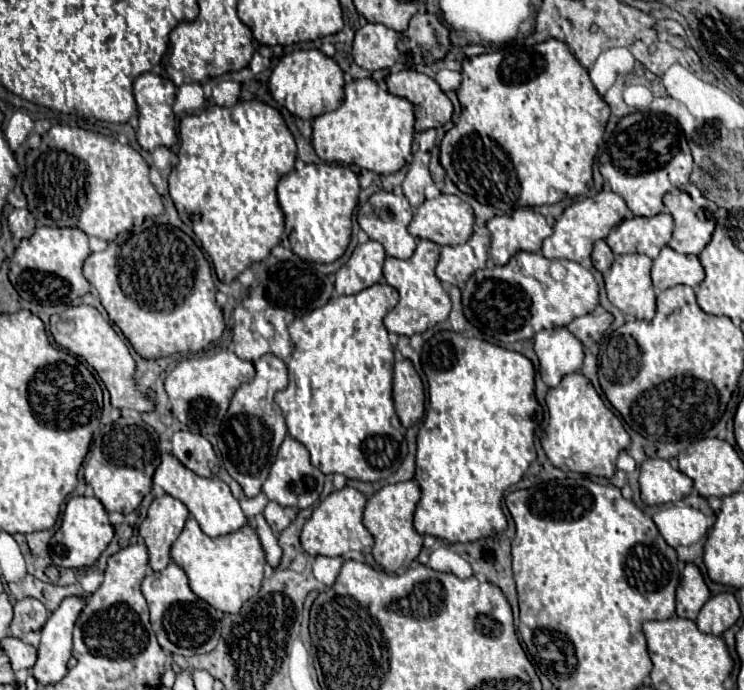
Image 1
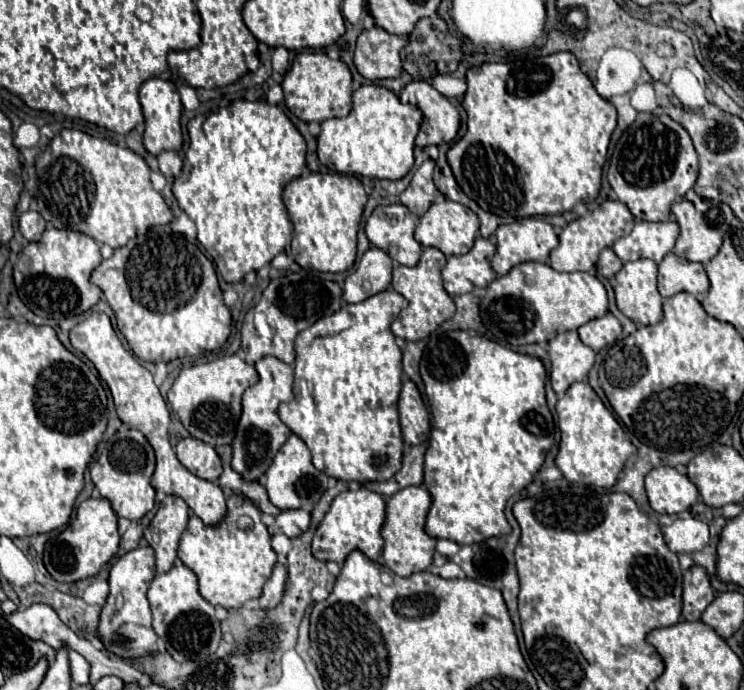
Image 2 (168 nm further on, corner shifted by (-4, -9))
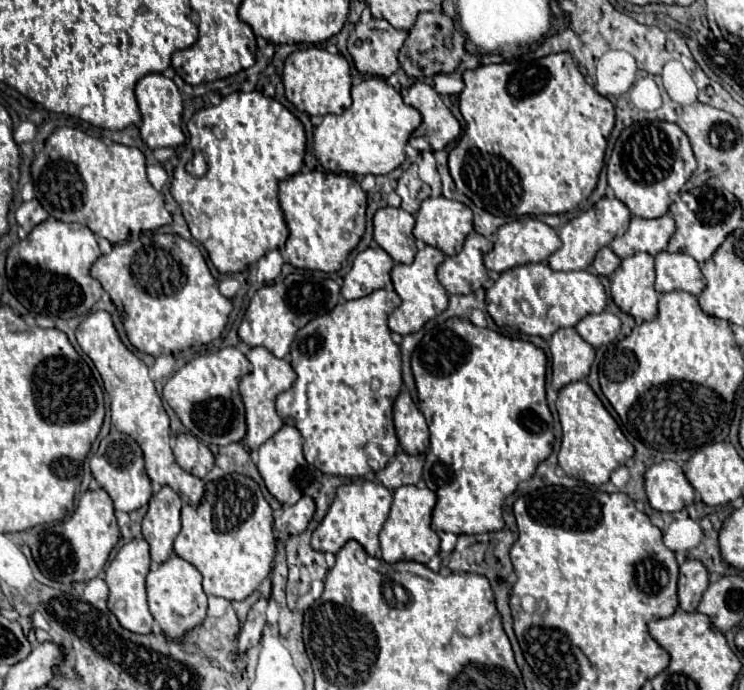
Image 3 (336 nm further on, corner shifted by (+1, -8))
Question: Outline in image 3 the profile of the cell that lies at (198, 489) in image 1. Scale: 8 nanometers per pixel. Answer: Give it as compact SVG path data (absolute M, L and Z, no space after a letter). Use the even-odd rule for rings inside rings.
M95 311L95 313L86 315L79 323L75 337L77 337L77 343L83 349L83 353L95 363L97 371L103 377L105 391L109 393L109 399L111 399L113 425L121 433L135 437L135 441L143 449L145 469L147 469L149 479L156 486L168 485L181 497L183 503L197 507L205 495L205 481L183 471L177 465L173 451L169 447L169 417L163 409L163 403L155 391L153 381L147 375L147 365L121 343L119 335L113 327L111 315L107 311Z

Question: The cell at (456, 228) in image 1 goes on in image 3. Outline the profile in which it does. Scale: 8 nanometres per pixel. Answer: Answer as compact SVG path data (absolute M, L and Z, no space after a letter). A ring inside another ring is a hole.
M429 197L417 213L413 235L445 255L457 255L471 231L473 213L469 207L445 197Z

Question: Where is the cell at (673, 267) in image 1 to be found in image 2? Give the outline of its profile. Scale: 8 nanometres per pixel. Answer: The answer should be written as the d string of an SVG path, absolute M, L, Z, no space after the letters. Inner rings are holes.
M666 254L658 264L658 290L664 298L674 296L678 292L690 294L706 294L710 288L706 270L698 262L690 262L686 258L678 258L676 254Z

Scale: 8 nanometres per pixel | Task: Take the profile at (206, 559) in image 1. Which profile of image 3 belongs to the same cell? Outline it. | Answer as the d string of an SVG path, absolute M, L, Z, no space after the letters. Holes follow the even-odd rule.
M233 473L207 483L207 491L199 507L185 505L181 509L181 523L181 533L177 535L173 549L181 559L189 561L203 575L205 595L223 597L227 601L243 601L255 593L261 587L263 579L271 573L277 543L273 537L273 511L253 479Z

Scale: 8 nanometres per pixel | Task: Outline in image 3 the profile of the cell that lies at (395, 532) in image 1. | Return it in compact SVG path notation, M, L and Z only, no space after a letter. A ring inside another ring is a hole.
M403 485L393 491L393 505L391 513L379 533L381 541L381 559L385 563L399 563L399 561L417 561L427 565L433 555L439 551L439 537L431 529L431 511L435 507L435 493L427 487L419 489L415 485Z

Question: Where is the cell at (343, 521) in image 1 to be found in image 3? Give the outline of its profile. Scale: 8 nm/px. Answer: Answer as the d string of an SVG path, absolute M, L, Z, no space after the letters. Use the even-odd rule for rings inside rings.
M363 481L363 483L347 483L337 489L337 495L323 517L321 525L313 531L311 547L321 553L339 553L339 549L355 539L363 545L363 549L369 555L377 555L379 551L379 531L383 529L383 523L391 509L391 491L385 489L377 481Z

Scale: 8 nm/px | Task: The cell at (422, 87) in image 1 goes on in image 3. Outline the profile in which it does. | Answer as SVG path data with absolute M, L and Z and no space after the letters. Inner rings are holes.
M419 81L413 83L405 93L405 103L415 107L423 115L425 133L435 151L443 149L461 133L459 121L445 107L439 93L431 85Z

